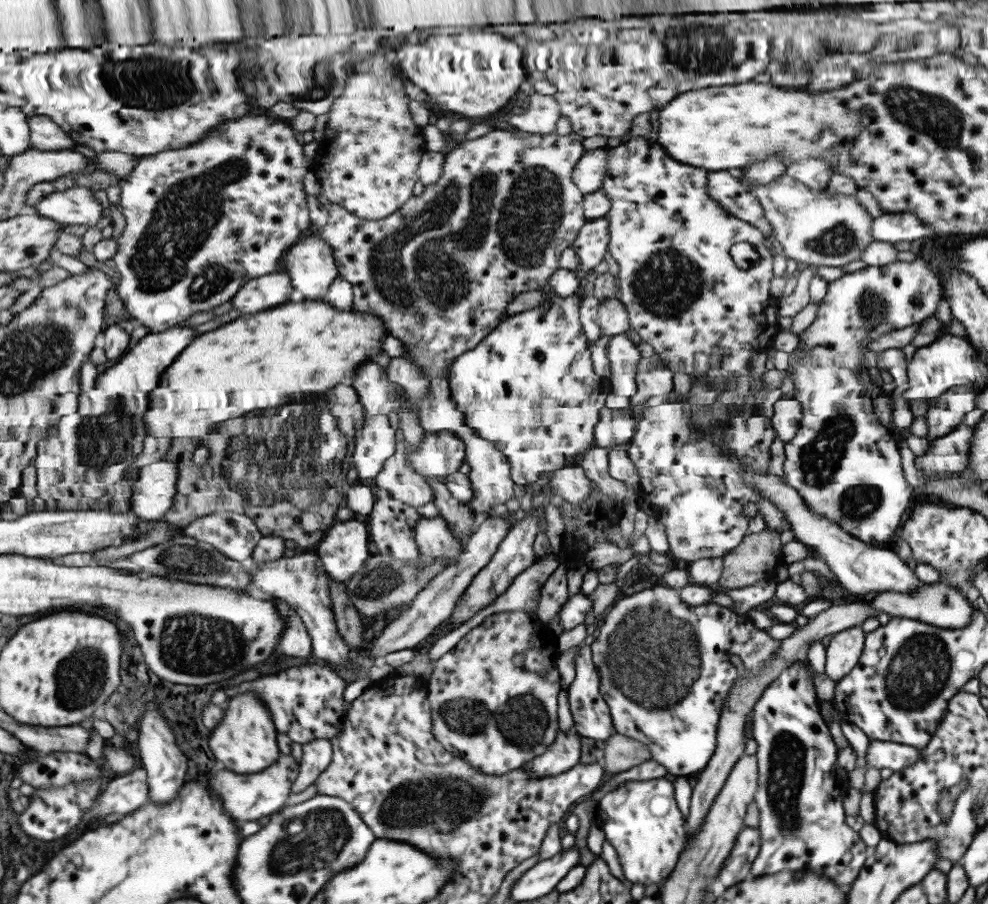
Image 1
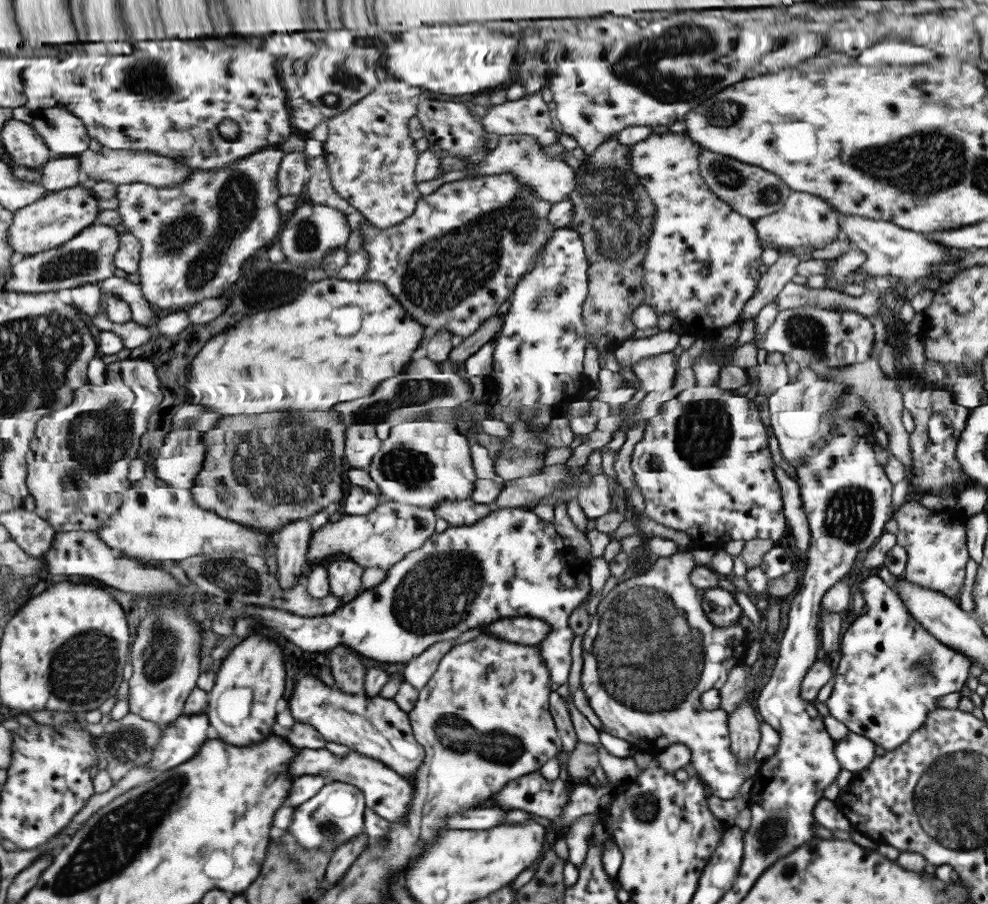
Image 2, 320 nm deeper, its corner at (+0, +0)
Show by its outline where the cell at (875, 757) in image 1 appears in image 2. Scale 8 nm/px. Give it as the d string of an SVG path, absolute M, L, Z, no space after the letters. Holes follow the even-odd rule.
M849 731L845 738L835 742L835 760L841 769L853 774L863 770L871 762L875 756L874 748L871 740Z

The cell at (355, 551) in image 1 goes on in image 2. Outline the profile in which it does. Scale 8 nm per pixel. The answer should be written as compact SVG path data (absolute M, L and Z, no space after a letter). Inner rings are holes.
M347 558L330 559L325 564L328 578L328 592L347 602L357 596L360 590L362 566Z

